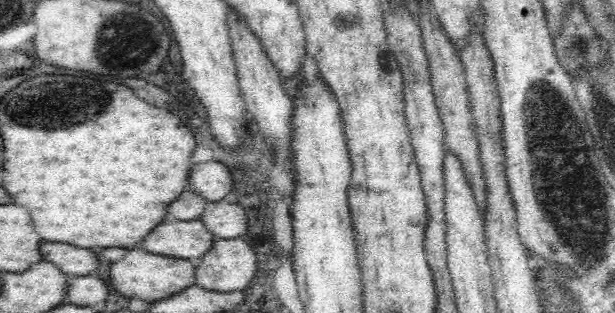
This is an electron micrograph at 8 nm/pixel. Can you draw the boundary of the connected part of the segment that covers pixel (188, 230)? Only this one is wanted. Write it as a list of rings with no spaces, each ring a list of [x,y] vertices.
[[[199,219],[164,222],[142,240],[142,246],[155,255],[200,259],[208,252],[214,239],[215,236]]]

